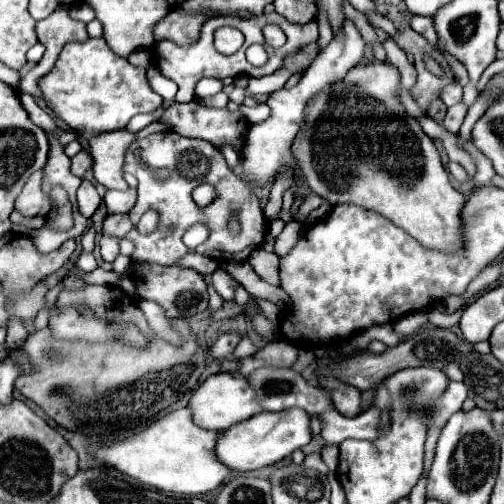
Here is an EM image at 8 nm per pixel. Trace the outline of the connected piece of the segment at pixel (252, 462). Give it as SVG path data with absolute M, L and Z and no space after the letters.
M290 408L282 412L260 412L240 424L232 424L232 428L218 432L216 442L216 456L218 460L234 472L258 470L278 460L290 456L294 450L306 446L310 442L310 418L300 408Z

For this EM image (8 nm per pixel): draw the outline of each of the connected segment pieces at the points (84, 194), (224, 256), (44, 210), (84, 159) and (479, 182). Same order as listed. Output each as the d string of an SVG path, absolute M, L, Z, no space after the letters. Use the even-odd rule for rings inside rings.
M82 180L80 188L78 188L78 206L80 206L80 212L88 212L88 218L96 212L96 208L100 206L102 198L98 196L96 188L88 182L88 180Z
M176 132L150 134L148 138L136 140L130 146L130 150L126 152L124 172L132 172L138 178L138 200L134 208L128 212L132 224L136 224L140 218L140 212L146 212L148 208L160 212L158 230L152 232L150 236L140 236L136 228L132 228L126 234L126 240L134 244L134 252L130 256L132 262L138 262L138 264L148 262L148 264L162 264L162 266L174 264L180 258L178 254L180 248L182 248L182 256L188 252L188 248L182 242L182 234L194 222L204 222L210 228L210 238L204 244L200 244L196 252L210 256L216 262L246 260L252 250L262 246L268 224L256 194L244 180L234 176L224 156L220 154L220 150L208 144L206 140L184 138L184 136L178 136ZM148 168L150 170L166 168L170 170L170 178L166 182L158 182L154 174L148 174ZM200 184L212 184L218 192L216 200L206 208L196 206L196 202L192 200L192 190ZM232 214L238 214L238 222L240 222L240 230L236 234L228 228L228 220L232 218Z
M40 170L40 172L34 172L34 174L28 178L26 186L22 188L20 196L16 198L14 208L16 208L18 212L38 212L38 214L44 214L44 216L48 214L50 202L48 202L48 198L46 198L44 192L42 192L40 182L42 182L42 170Z
M86 150L78 152L74 158L72 158L72 166L70 166L70 172L78 178L84 178L84 174L92 168L92 158Z
M466 142L464 148L472 154L472 158L476 160L476 166L478 166L478 172L476 172L476 176L474 176L474 184L476 184L476 186L488 186L490 180L492 180L492 176L496 174L494 168L492 168L492 162L490 162L488 158L484 158L470 142Z

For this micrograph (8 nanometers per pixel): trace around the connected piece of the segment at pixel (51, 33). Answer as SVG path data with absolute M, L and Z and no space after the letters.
M60 6L48 18L36 22L36 36L46 46L46 52L44 52L42 60L28 72L28 78L20 80L20 90L38 98L40 90L38 90L36 82L40 76L44 76L52 70L52 64L58 60L58 54L64 48L64 44L72 42L72 40L84 42L88 38L88 34L86 34L86 24L70 18L68 10L64 6Z

